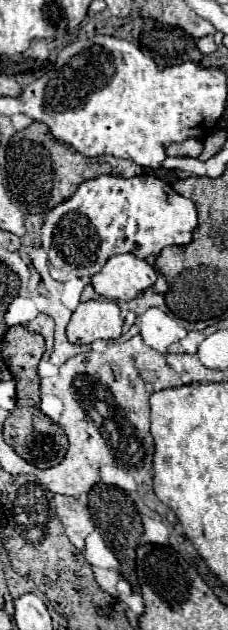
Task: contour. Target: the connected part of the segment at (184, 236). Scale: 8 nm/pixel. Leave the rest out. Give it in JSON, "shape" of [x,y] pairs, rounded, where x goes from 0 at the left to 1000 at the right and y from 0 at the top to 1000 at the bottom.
{"shape":[[[425,279],[373,286],[303,317],[206,337],[180,387],[215,403],[224,438],[294,448],[311,441],[417,438],[513,403],[575,400],[601,410],[645,410],[697,403],[724,390],[820,390],[846,384],[855,362],[855,324],[689,279]]]}

